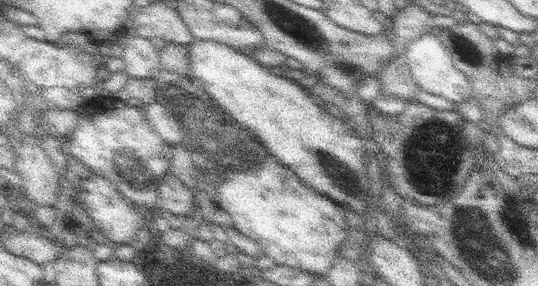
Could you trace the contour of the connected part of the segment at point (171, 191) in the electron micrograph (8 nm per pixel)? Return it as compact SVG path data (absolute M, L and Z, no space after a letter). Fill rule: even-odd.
M168 172L160 184L158 184L158 208L174 214L174 216L196 216L198 214L198 206L196 206L196 192L192 192L192 188L188 188L176 174Z

